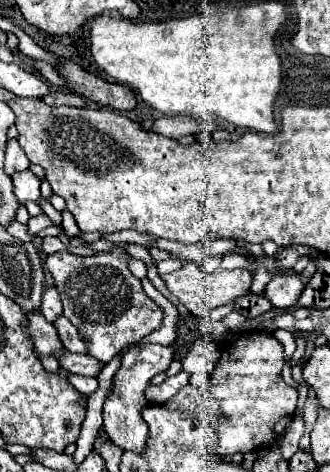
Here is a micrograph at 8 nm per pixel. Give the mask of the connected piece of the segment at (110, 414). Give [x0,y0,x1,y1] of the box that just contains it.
[104,345,174,451]

